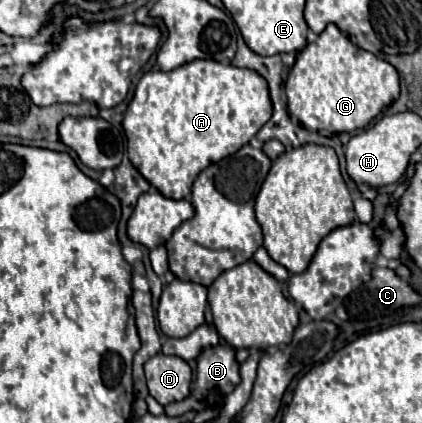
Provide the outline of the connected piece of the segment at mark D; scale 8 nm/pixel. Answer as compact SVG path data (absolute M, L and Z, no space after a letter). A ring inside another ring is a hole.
M156 354L146 362L144 370L150 396L154 396L162 406L188 396L192 370L182 358Z

